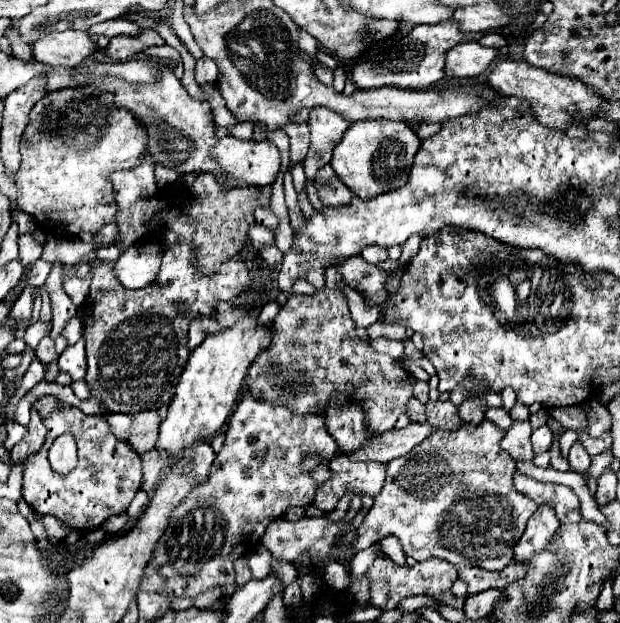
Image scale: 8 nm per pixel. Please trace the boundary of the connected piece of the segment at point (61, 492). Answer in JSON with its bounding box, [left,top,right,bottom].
[22,406,142,531]

